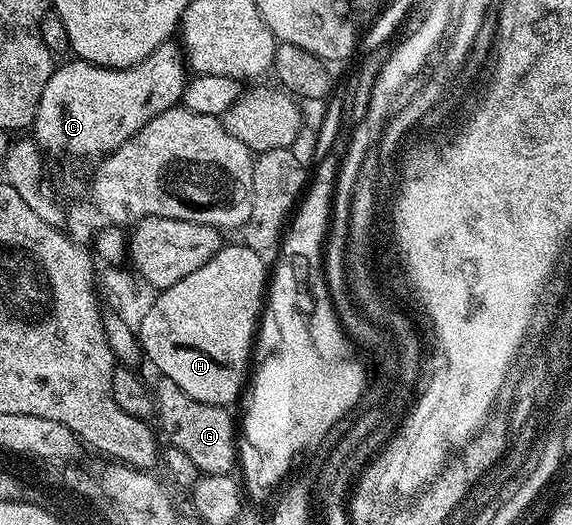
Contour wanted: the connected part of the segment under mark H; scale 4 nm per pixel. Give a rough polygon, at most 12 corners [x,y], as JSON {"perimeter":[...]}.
{"perimeter":[[223,244],[145,306],[141,352],[200,403],[252,369],[268,265]]}

